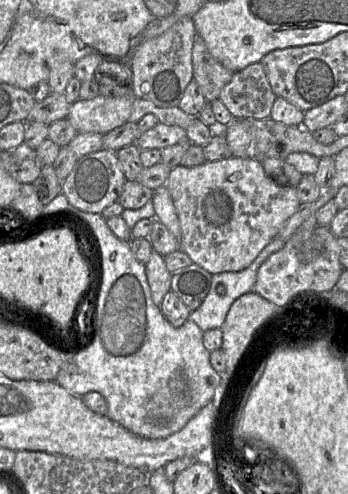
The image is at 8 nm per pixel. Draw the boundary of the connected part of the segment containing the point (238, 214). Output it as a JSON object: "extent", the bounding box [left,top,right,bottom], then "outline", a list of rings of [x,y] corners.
{"extent":[164,156,300,275],"outline":[[[232,156],[220,161],[206,161],[193,167],[178,165],[170,171],[164,186],[171,196],[179,220],[179,249],[185,252],[194,264],[212,275],[238,272],[249,267],[300,207],[297,188],[278,185],[266,175],[263,165],[255,158]]]}

